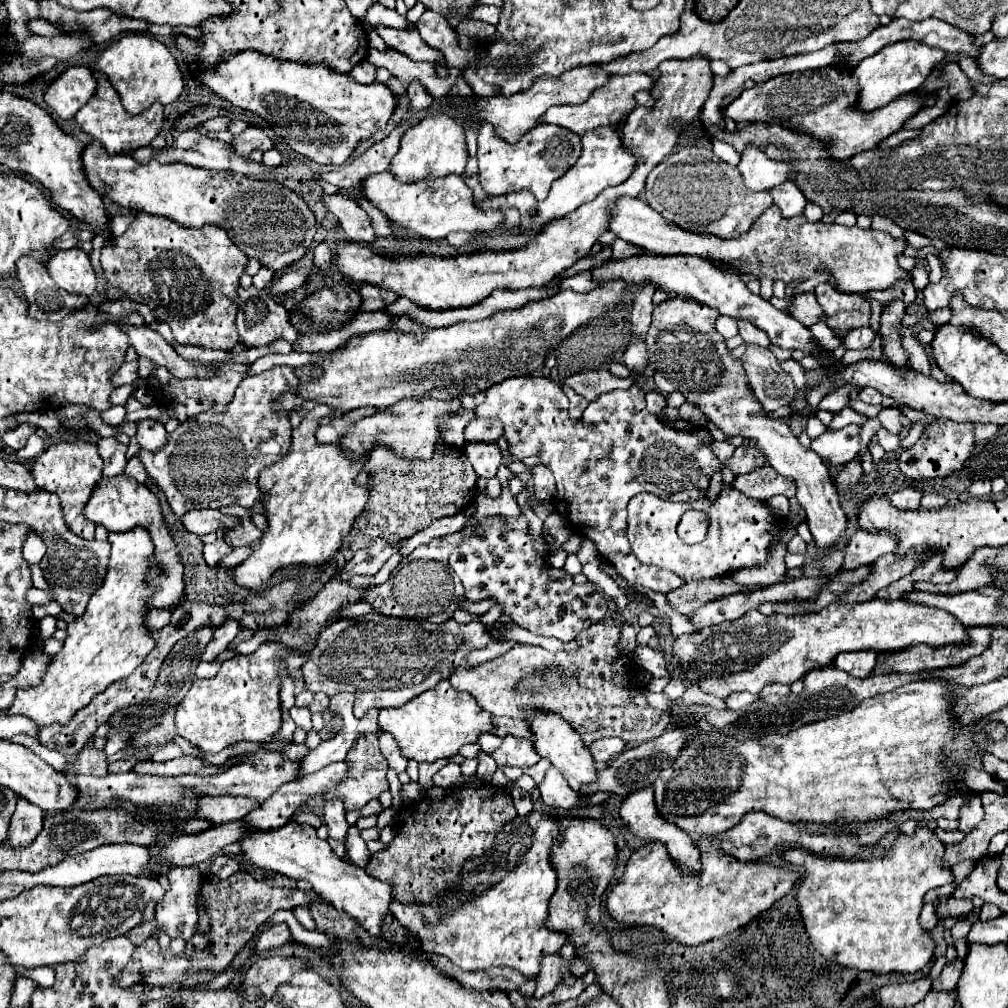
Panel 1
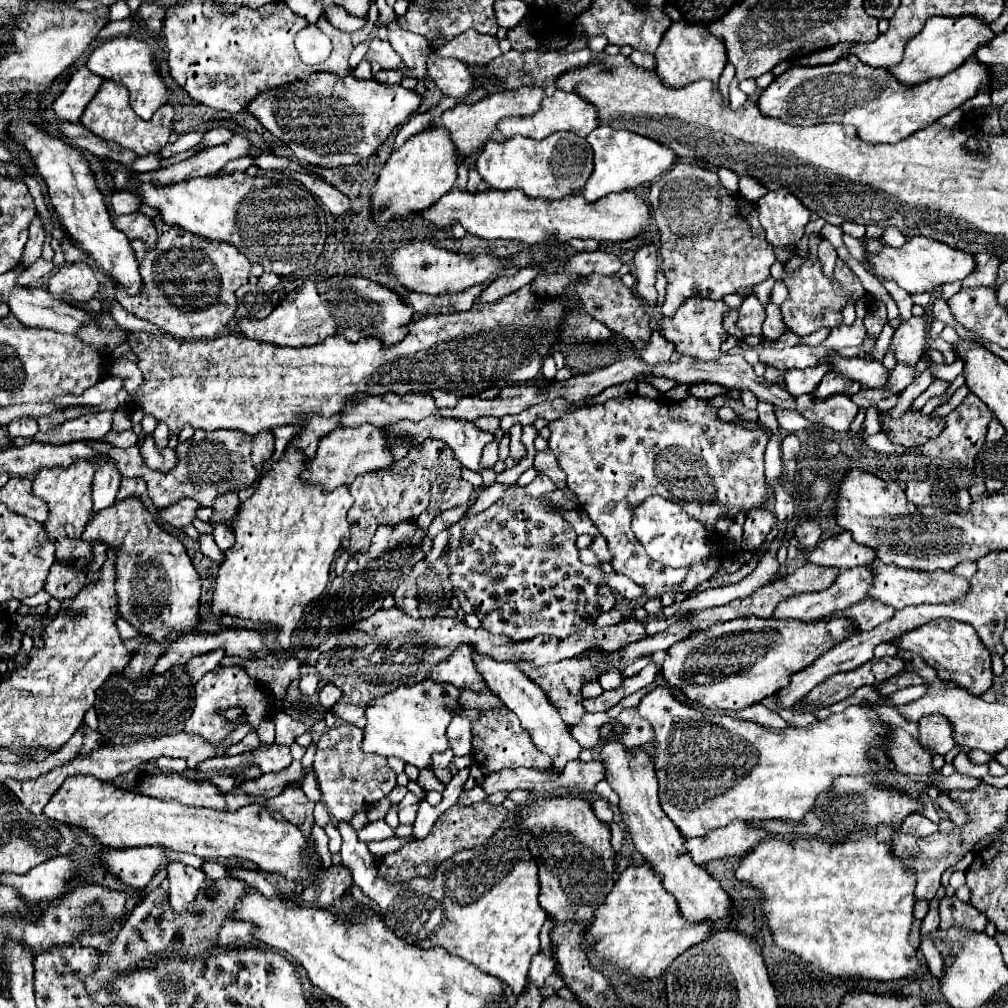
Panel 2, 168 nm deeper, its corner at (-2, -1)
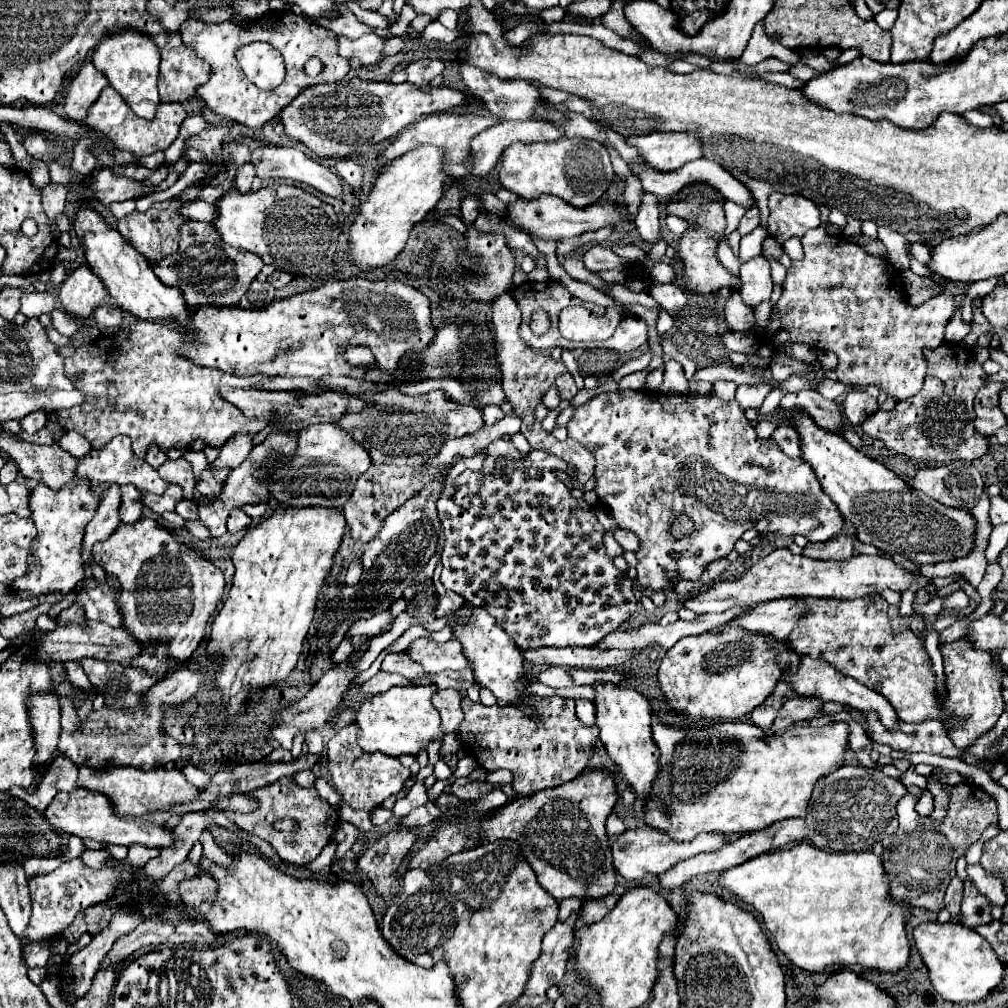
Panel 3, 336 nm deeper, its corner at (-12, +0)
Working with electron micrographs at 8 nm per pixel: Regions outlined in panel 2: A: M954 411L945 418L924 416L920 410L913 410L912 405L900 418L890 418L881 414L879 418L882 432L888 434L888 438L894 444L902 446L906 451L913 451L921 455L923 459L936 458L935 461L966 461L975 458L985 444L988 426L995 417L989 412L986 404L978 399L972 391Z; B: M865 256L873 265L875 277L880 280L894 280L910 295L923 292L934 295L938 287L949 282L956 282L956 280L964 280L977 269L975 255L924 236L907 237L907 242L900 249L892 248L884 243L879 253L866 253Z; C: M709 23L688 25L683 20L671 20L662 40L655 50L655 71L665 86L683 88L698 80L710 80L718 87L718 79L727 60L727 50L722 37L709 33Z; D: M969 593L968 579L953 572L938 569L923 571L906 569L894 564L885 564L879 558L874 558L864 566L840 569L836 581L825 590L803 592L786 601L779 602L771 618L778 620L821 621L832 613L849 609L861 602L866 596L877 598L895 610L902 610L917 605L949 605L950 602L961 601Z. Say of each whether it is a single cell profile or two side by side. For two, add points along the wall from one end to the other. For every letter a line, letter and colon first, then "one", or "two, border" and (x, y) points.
A: two, border (945, 418), (939, 434), (917, 447), (914, 451)
B: one
C: one
D: two, border (865, 564), (872, 579), (867, 590), (869, 595)

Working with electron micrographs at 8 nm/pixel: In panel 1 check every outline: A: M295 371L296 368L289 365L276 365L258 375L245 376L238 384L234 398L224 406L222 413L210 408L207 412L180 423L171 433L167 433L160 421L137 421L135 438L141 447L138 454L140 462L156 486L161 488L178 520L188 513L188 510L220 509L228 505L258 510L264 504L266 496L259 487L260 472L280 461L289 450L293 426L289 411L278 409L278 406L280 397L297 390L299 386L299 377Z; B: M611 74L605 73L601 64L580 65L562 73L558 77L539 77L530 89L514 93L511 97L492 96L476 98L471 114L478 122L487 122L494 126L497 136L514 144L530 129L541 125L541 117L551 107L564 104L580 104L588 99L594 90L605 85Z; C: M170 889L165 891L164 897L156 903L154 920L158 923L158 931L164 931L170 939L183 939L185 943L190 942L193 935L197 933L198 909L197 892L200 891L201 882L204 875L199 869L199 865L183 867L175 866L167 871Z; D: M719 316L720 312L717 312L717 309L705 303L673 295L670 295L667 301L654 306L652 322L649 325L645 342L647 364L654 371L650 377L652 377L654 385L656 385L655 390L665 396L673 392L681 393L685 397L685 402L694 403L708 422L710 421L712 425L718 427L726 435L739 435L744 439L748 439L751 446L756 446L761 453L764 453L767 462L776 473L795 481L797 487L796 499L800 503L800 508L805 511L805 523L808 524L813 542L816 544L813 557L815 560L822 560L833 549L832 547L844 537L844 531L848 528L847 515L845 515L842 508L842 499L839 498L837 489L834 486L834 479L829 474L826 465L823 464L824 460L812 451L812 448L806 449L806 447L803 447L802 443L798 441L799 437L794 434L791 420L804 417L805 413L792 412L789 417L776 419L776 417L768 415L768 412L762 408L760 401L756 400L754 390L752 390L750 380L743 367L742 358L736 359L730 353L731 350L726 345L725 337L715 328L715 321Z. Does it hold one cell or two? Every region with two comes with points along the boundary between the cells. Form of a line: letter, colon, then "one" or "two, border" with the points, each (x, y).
A: two, border (167, 433), (166, 440), (161, 447), (154, 451), (141, 449)
B: one
C: one
D: one

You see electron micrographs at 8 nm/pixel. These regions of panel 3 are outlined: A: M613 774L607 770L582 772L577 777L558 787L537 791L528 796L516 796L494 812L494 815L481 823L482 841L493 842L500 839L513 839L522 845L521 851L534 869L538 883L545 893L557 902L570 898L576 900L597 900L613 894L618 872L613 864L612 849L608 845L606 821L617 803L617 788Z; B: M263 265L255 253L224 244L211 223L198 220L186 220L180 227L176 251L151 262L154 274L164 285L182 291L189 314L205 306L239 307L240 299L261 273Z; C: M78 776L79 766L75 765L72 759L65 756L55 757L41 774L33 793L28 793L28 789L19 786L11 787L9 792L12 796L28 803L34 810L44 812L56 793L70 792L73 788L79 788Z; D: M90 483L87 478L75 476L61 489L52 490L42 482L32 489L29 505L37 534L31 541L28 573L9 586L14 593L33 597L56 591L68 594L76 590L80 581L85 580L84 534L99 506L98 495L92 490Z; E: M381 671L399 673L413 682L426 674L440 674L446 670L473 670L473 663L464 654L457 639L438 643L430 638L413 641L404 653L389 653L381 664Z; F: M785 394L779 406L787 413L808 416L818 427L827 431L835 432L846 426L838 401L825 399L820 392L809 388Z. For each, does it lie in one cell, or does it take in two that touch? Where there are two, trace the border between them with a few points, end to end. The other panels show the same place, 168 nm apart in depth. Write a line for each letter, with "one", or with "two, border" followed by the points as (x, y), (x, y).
A: one
B: one
C: one
D: one
E: two, border (406, 651), (416, 661), (426, 673)
F: one

